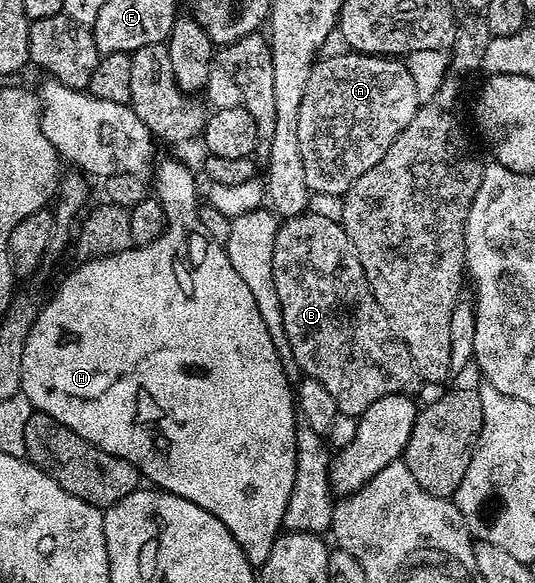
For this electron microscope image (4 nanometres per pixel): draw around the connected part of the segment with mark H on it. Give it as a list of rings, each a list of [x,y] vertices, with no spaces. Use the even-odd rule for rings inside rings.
[[[160,160],[158,164],[154,166],[153,177],[156,177],[159,181],[183,181],[183,193],[179,193],[175,197],[175,201],[179,205],[168,204],[166,206],[167,223],[163,234],[157,239],[153,239],[153,243],[149,243],[148,245],[137,245],[130,249],[126,249],[125,251],[121,251],[117,255],[98,257],[92,261],[76,264],[76,269],[56,287],[55,294],[53,294],[47,302],[45,300],[42,302],[37,319],[33,323],[33,327],[25,339],[25,355],[21,355],[21,383],[23,384],[21,393],[31,401],[38,412],[49,415],[53,419],[57,419],[57,423],[65,423],[65,427],[69,427],[69,431],[77,431],[77,435],[81,435],[81,439],[85,439],[89,443],[101,447],[101,451],[109,451],[109,455],[117,455],[121,459],[133,463],[133,467],[137,467],[140,474],[142,474],[146,480],[147,477],[151,480],[148,482],[150,482],[152,486],[162,489],[164,493],[177,495],[181,499],[189,499],[189,503],[197,503],[197,507],[205,507],[205,511],[209,511],[209,515],[217,515],[217,519],[221,519],[221,523],[225,523],[225,527],[229,527],[229,535],[233,535],[233,539],[237,539],[241,551],[245,551],[245,559],[249,559],[249,563],[252,567],[258,567],[265,563],[265,559],[269,559],[269,551],[273,547],[273,543],[276,539],[279,538],[280,532],[283,529],[285,507],[289,507],[289,495],[293,495],[293,479],[297,475],[297,443],[295,442],[295,430],[297,428],[297,397],[293,392],[292,378],[281,367],[281,359],[273,347],[273,339],[269,339],[269,327],[265,327],[265,319],[261,319],[261,311],[257,311],[257,302],[253,299],[253,294],[249,291],[249,286],[245,284],[245,279],[241,279],[241,275],[237,275],[237,271],[233,271],[233,263],[229,263],[226,248],[224,248],[220,242],[218,245],[218,243],[207,234],[207,229],[203,226],[203,221],[199,218],[198,211],[191,209],[195,205],[195,177],[191,174],[190,167],[182,165],[179,161],[162,161],[163,160]]]

